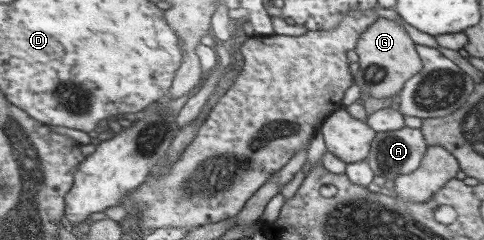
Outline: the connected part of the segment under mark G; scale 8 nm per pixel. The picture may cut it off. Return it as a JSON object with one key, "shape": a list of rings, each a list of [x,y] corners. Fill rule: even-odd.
{"shape":[[[378,17],[357,41],[354,52],[358,56],[359,75],[354,82],[364,97],[384,98],[397,95],[406,81],[421,70],[421,59],[404,27],[398,22]]]}

